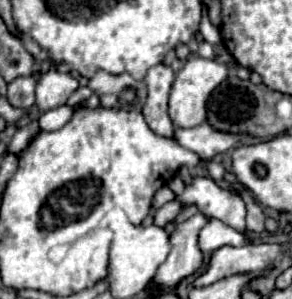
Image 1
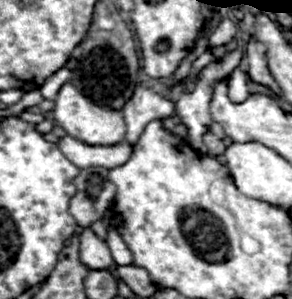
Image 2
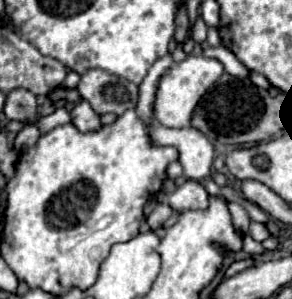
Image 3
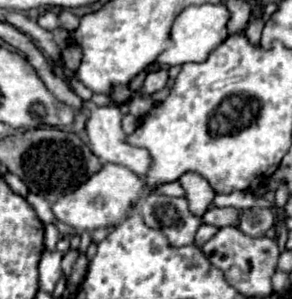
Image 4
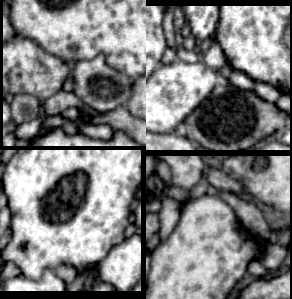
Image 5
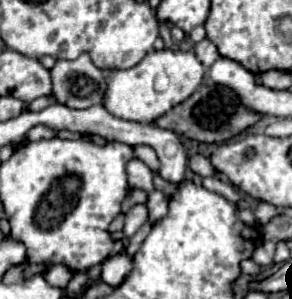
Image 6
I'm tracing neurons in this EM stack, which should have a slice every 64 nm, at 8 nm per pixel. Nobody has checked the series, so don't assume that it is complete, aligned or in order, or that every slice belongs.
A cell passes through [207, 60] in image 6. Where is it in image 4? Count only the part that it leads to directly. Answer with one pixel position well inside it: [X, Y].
[50, 233]

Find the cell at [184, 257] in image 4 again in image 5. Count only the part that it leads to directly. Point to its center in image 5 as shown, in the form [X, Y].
[74, 14]

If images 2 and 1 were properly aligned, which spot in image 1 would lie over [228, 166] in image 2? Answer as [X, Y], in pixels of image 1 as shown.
[139, 229]

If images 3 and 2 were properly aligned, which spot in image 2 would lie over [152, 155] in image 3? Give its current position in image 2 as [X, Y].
[154, 154]

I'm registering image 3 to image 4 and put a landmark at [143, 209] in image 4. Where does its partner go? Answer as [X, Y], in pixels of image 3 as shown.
[133, 91]

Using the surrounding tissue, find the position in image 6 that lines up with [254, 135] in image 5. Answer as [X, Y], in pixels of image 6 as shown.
[243, 126]

